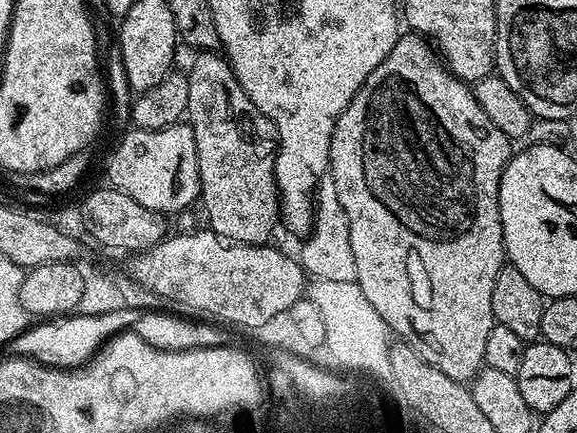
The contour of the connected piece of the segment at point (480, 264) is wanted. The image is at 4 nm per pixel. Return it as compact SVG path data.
M412 32L398 36L395 47L367 75L363 87L351 99L351 103L339 115L335 123L335 131L331 135L331 151L329 152L328 176L332 178L339 202L346 212L349 224L349 235L352 254L355 255L355 271L357 286L367 295L371 307L379 311L379 315L394 334L397 333L402 342L418 353L431 367L439 367L447 379L455 379L462 383L472 382L481 372L485 360L487 335L491 335L495 324L491 311L491 287L495 287L495 275L499 275L502 265L506 264L505 240L503 239L503 223L499 215L499 183L511 156L511 138L503 135L491 119L487 119L487 111L479 107L472 88L460 81L450 69L445 68L436 48L426 38Z

